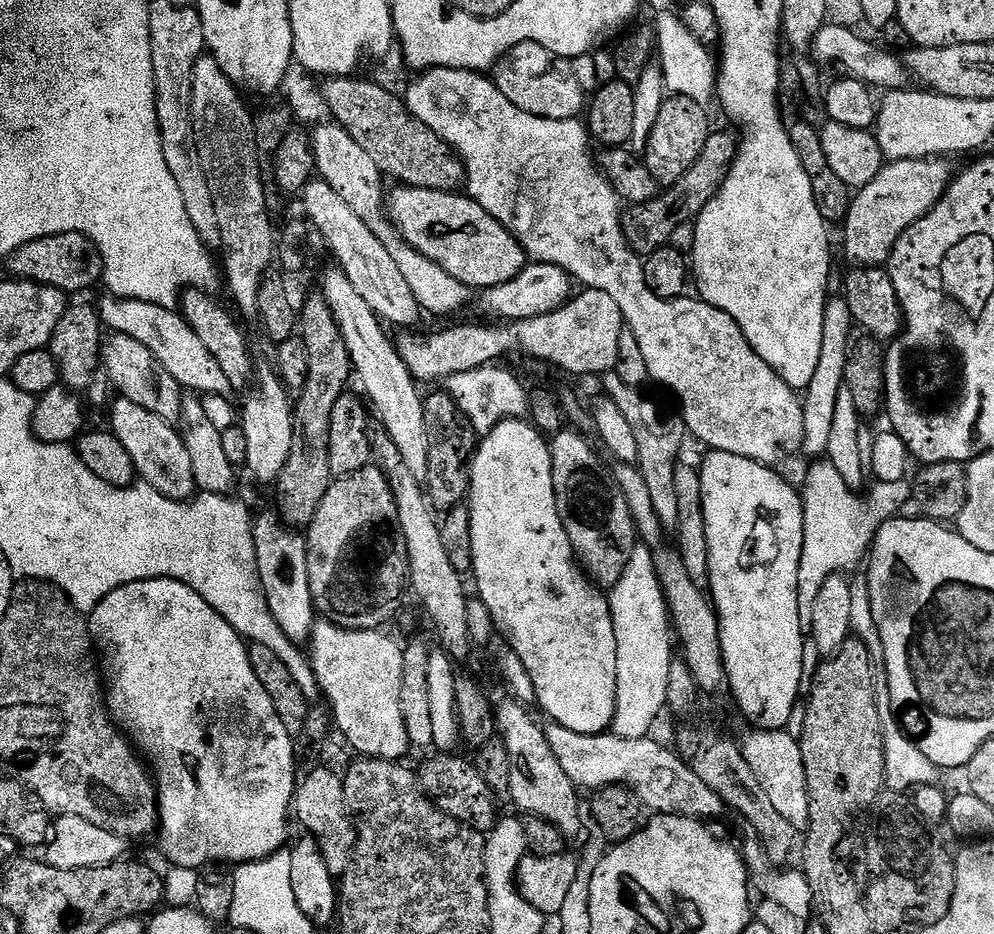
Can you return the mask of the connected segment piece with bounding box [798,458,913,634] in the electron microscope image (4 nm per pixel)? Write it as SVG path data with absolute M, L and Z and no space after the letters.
M827 458L817 459L804 476L802 499L804 501L804 541L802 562L798 566L798 606L800 628L810 633L813 621L813 605L826 580L831 576L851 573L865 563L876 532L888 520L893 519L902 504L913 499L912 484L907 479L898 482L873 483L868 497L846 484L842 475Z

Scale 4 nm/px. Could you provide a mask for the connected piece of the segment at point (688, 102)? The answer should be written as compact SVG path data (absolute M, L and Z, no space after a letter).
M669 95L665 99L658 122L654 122L654 130L650 130L648 145L642 154L642 163L662 186L678 182L678 178L682 178L682 174L686 174L686 170L698 162L698 154L702 154L702 146L706 146L710 131L708 111L705 105L685 96Z

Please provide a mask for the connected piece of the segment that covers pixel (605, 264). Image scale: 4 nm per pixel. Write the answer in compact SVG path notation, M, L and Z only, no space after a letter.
M432 66L421 72L424 73L408 88L408 96L406 95L408 112L414 118L418 118L418 122L422 122L427 128L434 130L434 134L438 134L438 138L442 138L448 144L449 149L459 156L460 161L464 164L467 195L471 196L474 202L478 202L478 206L482 206L482 210L486 210L486 214L490 214L490 218L494 218L502 226L506 226L506 230L510 230L514 239L524 247L525 257L529 261L558 266L563 272L568 273L577 285L584 284L580 286L585 289L602 290L606 294L610 294L610 298L614 298L618 310L622 310L626 327L634 334L634 338L638 338L638 347L641 348L642 355L646 358L646 370L649 377L653 381L657 380L658 383L665 384L680 399L679 411L693 437L697 436L702 443L709 444L707 446L709 449L738 454L742 458L757 460L758 463L769 466L777 463L775 460L783 454L784 448L793 447L795 449L800 445L804 405L797 389L782 382L782 378L778 378L776 371L770 366L766 366L766 362L762 362L762 358L758 358L758 354L750 346L746 334L742 334L738 322L734 322L734 318L730 318L730 314L710 306L699 298L660 300L658 294L654 294L654 290L650 290L650 286L646 286L646 274L641 257L637 256L634 249L628 247L624 237L622 201L614 189L608 185L608 180L598 167L597 161L596 164L592 161L592 156L588 153L590 133L579 119L551 120L550 118L538 118L534 114L526 114L522 110L518 110L518 106L514 106L514 102L510 102L510 98L506 98L506 94L502 94L502 90L498 90L495 82L487 75L479 72L467 72L465 68L449 68L447 66Z

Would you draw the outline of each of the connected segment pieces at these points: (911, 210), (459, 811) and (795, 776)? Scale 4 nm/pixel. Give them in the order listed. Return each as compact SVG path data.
M933 158L930 160L893 160L885 163L884 169L870 182L870 186L859 189L852 197L852 205L848 211L848 217L842 221L844 228L844 256L852 263L852 266L862 268L879 268L887 265L892 257L894 246L898 238L914 222L918 222L926 214L930 214L932 207L942 198L944 191L954 179L954 171L947 159Z
M436 754L433 757L433 760L426 761L418 768L420 788L425 796L465 828L471 828L477 834L491 832L498 823L497 797L486 778L482 778L482 774L476 769L475 763L471 759L463 760L460 754Z
M753 729L748 732L740 745L754 778L782 818L792 821L793 828L798 832L807 829L809 790L799 739L783 729Z

